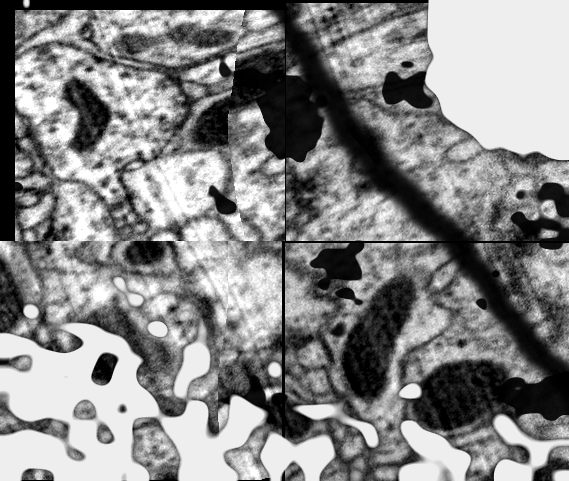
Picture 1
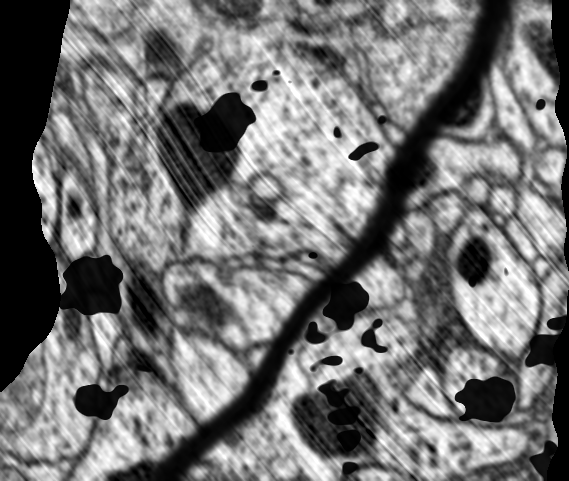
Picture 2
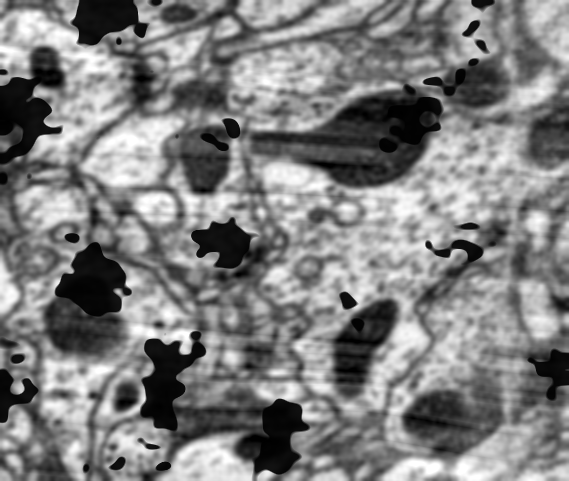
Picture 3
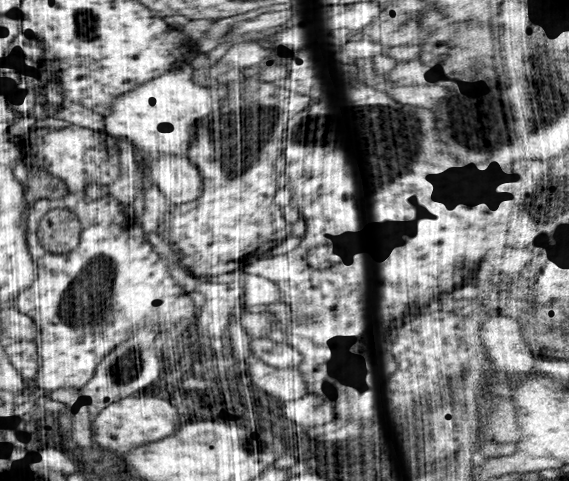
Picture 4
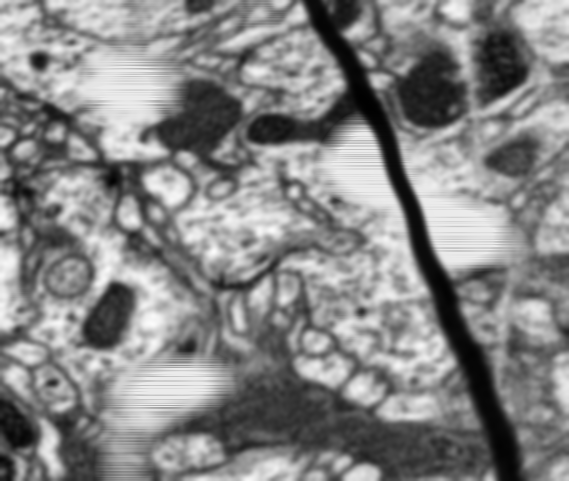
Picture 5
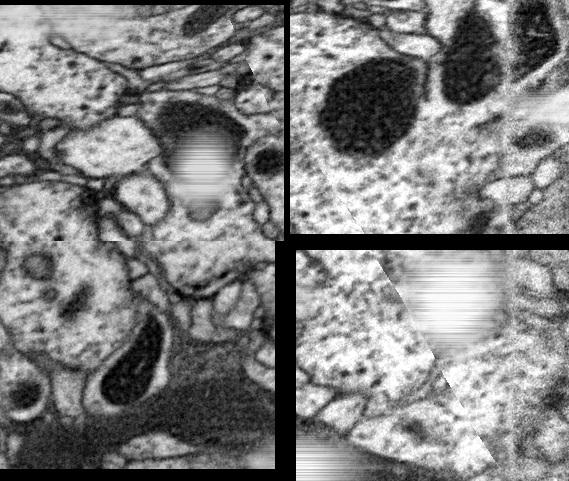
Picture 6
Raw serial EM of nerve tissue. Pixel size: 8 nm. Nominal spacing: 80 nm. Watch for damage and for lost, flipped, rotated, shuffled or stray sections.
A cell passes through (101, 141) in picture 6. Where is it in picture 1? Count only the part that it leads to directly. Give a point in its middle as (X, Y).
(168, 191)

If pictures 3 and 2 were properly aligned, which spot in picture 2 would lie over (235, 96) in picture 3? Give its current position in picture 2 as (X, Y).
(144, 265)

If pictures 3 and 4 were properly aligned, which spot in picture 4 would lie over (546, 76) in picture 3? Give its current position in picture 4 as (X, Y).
(558, 119)

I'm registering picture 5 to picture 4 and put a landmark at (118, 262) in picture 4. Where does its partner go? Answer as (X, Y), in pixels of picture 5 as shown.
(139, 288)

